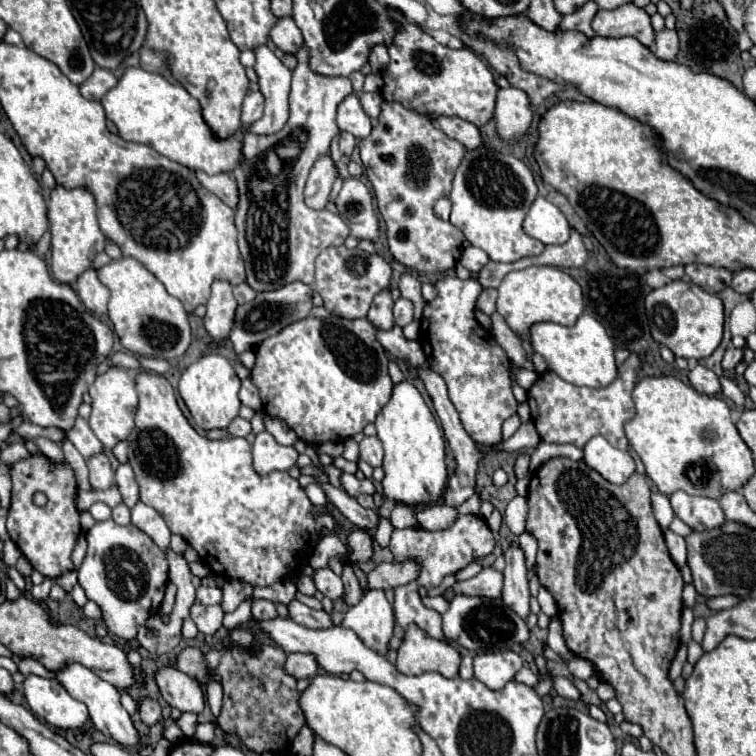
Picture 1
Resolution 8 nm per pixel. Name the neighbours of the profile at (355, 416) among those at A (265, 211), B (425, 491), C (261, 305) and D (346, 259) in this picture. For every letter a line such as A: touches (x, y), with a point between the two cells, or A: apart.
A: apart
B: touches (385, 404)
C: touches (282, 329)
D: touches (348, 318)

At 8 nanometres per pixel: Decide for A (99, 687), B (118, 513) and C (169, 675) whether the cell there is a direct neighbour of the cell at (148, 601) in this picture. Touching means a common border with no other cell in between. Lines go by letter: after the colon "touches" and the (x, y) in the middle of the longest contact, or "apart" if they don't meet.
A: apart
B: touches (118, 523)
C: apart

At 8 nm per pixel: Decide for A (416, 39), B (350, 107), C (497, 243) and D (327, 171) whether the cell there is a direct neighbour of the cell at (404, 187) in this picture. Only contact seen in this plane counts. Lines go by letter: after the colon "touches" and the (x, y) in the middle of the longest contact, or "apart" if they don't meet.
A: touches (410, 109)
B: touches (367, 135)
C: touches (454, 173)
D: apart

